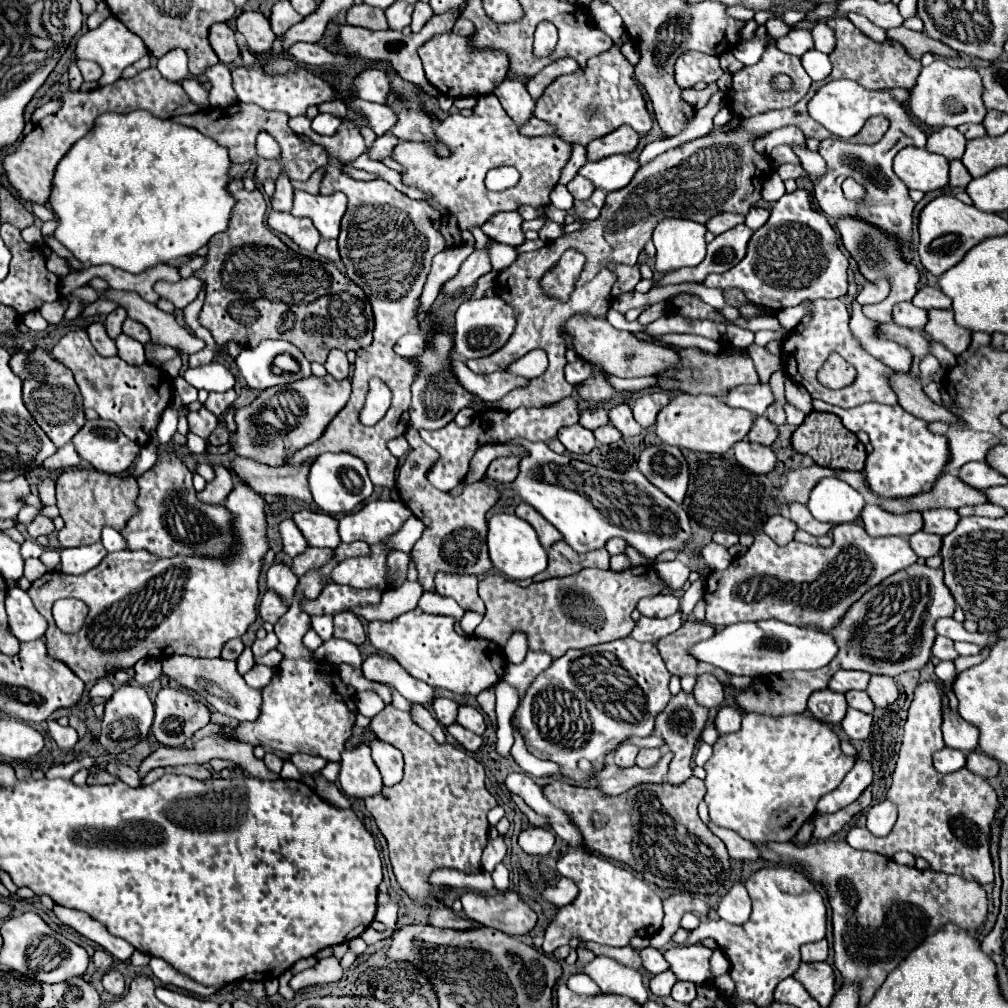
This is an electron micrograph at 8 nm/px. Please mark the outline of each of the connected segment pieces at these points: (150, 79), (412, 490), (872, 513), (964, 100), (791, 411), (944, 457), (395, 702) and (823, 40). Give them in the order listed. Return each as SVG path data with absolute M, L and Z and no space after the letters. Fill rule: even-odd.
M142 70L130 80L120 78L114 84L100 86L88 94L68 92L68 98L62 98L60 110L42 118L40 124L20 142L20 146L4 158L4 168L10 184L20 192L24 200L44 204L50 196L50 184L56 164L80 138L84 138L92 130L94 120L104 112L124 114L132 110L148 110L152 116L170 118L178 114L192 114L200 108L186 96L180 84L166 82L158 70Z
M406 430L404 436L412 450L406 454L404 462L400 464L396 488L398 488L402 502L412 510L414 516L418 516L426 524L424 534L420 536L420 540L416 540L414 548L410 550L410 556L418 570L418 582L422 584L424 592L430 592L434 590L436 572L470 574L470 576L486 574L492 568L492 562L488 558L488 548L486 548L488 528L486 528L484 514L498 500L496 488L490 488L488 484L480 480L464 488L464 492L456 498L448 496L446 492L436 490L426 480L426 470L432 466L432 462L436 462L436 452L420 440L416 430Z
M866 504L860 518L862 518L864 530L874 538L878 538L878 536L910 536L910 534L922 530L922 514L920 512L908 512L908 514L896 516L896 514L882 510L876 504Z
M932 62L930 66L922 68L916 86L910 88L908 108L910 114L916 116L922 124L930 128L944 128L944 126L960 126L966 122L982 122L986 114L986 106L980 98L982 92L982 80L976 70L958 70L948 66L946 62ZM954 98L956 102L948 102Z
M786 404L784 406L785 414L788 416L786 418L786 422L790 424L790 426L800 426L802 424L802 420L804 420L804 414L800 412L800 410L796 410L794 406L790 406L790 404Z
M814 400L814 410L824 410L836 414L842 424L852 430L864 430L870 436L870 444L874 446L872 454L866 458L864 474L868 478L870 488L886 498L906 498L918 492L926 492L932 488L934 480L944 472L944 464L948 462L948 444L944 436L932 434L928 424L920 418L914 418L904 408L888 406L888 404L860 404L856 408L844 410L838 406L830 406L822 400Z
M386 685L392 691L392 703L391 705L399 710L410 712L412 703L406 700L396 689Z
M816 22L814 28L810 30L810 34L812 34L812 40L814 40L814 48L816 50L820 50L824 54L830 54L832 52L832 48L834 48L834 32L826 24Z

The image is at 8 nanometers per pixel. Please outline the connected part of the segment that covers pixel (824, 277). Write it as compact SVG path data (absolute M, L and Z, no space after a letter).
M804 190L784 194L770 210L768 222L758 228L750 242L744 260L724 274L706 276L704 286L740 288L748 300L768 310L798 306L802 300L840 298L848 290L848 260L836 246L836 232L826 216L810 206Z

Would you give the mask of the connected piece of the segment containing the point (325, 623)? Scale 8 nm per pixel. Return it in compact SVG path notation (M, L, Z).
M314 616L312 628L322 640L330 640L332 638L332 616Z

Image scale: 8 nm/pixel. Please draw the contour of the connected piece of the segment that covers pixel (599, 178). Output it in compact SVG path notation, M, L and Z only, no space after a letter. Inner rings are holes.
M616 154L616 156L606 156L604 160L598 162L586 162L578 174L588 178L596 188L612 192L624 188L632 180L636 170L638 170L636 160L624 154Z

